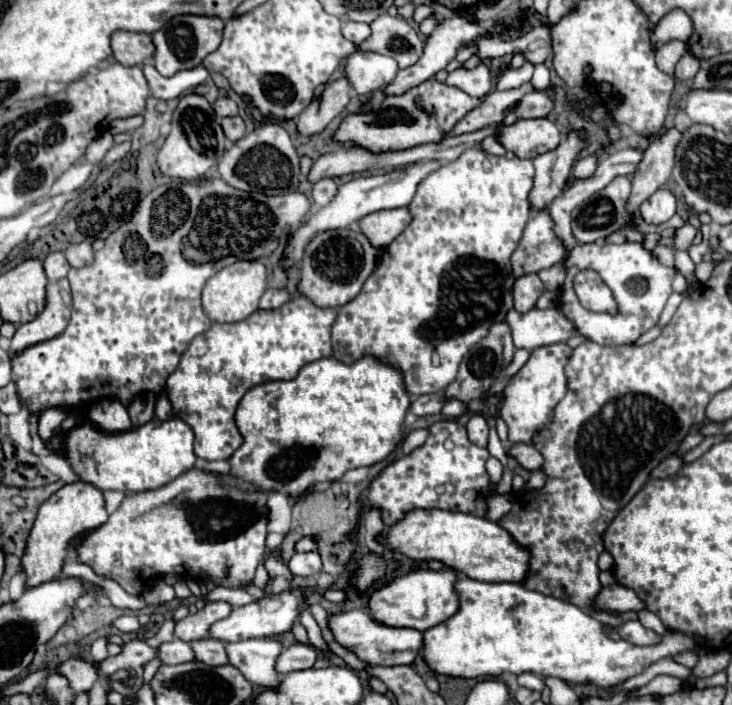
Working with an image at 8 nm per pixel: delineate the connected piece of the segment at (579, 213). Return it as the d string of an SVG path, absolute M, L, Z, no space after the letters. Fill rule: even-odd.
M619 176L619 180L613 180L611 184L607 184L607 188L599 190L595 196L591 196L591 200L587 200L585 204L579 204L573 212L571 212L571 228L573 228L573 236L577 242L581 244L589 244L589 242L597 242L597 240L605 240L609 234L613 232L621 232L627 228L635 228L643 234L655 232L653 226L645 224L641 220L641 216L631 216L627 214L627 198L631 194L631 182L623 176Z

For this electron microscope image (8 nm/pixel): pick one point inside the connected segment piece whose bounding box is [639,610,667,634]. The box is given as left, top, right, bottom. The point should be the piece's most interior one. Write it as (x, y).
(648, 619)

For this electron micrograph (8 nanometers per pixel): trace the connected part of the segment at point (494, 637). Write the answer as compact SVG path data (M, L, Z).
M463 576L459 580L459 596L463 596L459 612L451 616L451 620L445 620L443 624L437 624L435 628L429 628L425 632L423 642L423 654L429 662L431 670L447 676L457 678L481 678L481 676L501 676L503 672L511 672L515 676L523 672L533 672L543 678L555 676L569 684L589 684L597 688L613 688L617 684L623 684L631 676L641 674L647 666L653 662L675 656L683 650L697 648L697 636L689 636L685 632L673 632L669 630L661 644L653 646L635 646L627 640L613 640L611 626L601 624L591 614L583 612L571 602L545 596L535 590L527 590L523 584L509 584L509 582L479 582Z

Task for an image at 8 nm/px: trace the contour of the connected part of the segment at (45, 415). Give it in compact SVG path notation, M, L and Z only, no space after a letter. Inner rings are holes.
M49 408L45 412L39 414L39 422L37 422L37 432L41 436L43 442L51 440L51 436L55 434L55 430L61 426L61 422L69 416L67 408Z

